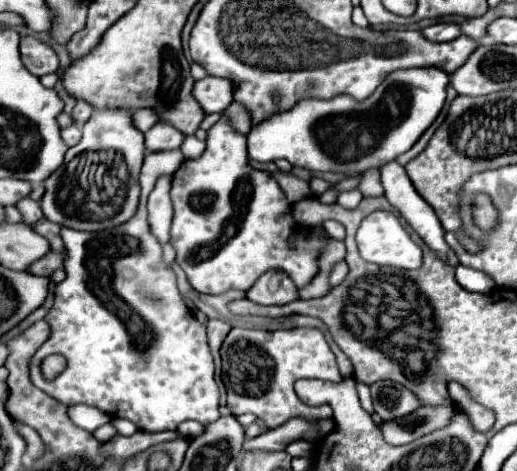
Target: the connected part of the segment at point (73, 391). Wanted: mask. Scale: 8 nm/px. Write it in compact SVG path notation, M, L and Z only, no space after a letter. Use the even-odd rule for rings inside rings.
M158 151L146 155L140 173L140 205L130 223L102 233L70 231L68 227L62 229L62 239L68 253L64 263L66 279L56 285L54 305L46 315L52 335L36 351L30 363L32 383L60 403L92 405L110 417L130 419L138 425L138 429L150 433L166 429L174 431L182 421L188 419L208 425L220 417L220 393L214 381L214 361L206 341L206 325L202 325L184 303L184 297L176 287L176 273L164 263L162 245L150 233L146 213L146 199L154 189L156 179L164 173L174 173L182 161L184 155L180 151ZM48 355L62 355L66 359L66 369L54 379L46 379L40 369L44 357Z

